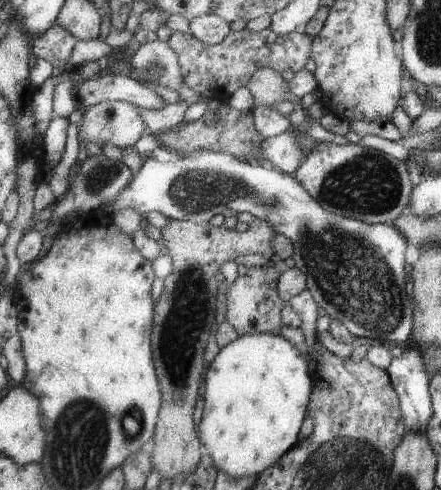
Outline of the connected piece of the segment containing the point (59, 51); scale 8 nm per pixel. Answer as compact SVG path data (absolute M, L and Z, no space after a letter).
M54 25L50 30L32 41L33 55L53 64L55 76L61 76L69 70L69 60L73 56L78 39L65 28Z

